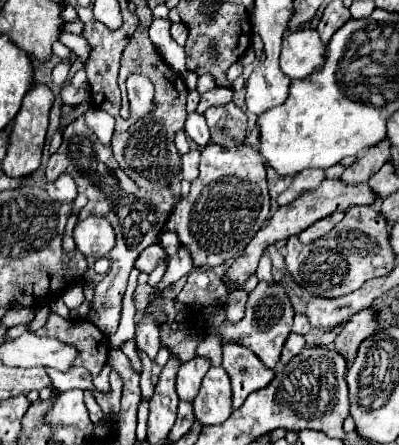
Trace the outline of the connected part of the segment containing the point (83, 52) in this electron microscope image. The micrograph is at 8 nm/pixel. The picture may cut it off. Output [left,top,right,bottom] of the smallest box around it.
[60,34,90,64]

